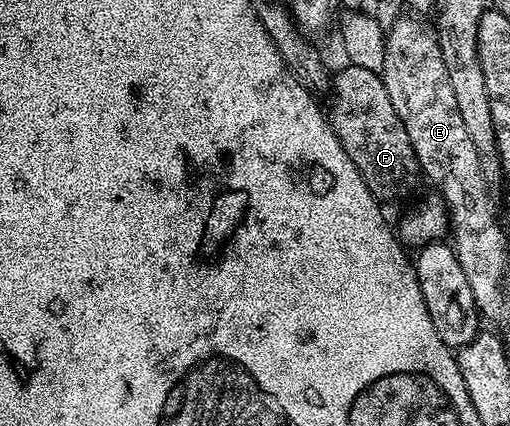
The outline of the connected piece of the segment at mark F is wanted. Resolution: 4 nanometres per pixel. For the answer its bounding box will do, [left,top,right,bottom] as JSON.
[328,64,420,203]

